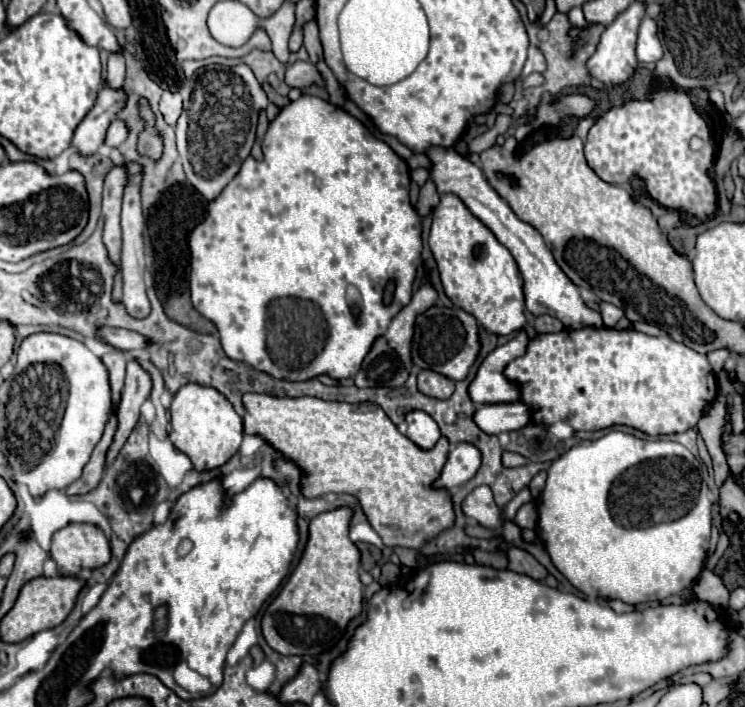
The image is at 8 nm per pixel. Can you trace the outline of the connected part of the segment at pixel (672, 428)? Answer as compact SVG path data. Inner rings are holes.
M562 329L558 333L538 333L528 341L526 353L510 361L504 369L508 381L520 387L520 401L530 407L534 425L554 425L566 421L574 431L602 431L612 425L628 425L646 435L672 435L692 429L712 405L718 383L706 359L668 335L650 337L632 329Z

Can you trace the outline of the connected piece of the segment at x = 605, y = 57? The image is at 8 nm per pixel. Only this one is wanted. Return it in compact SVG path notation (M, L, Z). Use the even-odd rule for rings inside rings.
M634 1L626 11L622 11L602 33L598 47L594 51L594 55L588 59L586 67L588 73L598 79L600 83L606 85L620 85L626 83L632 73L634 73L634 63L636 63L636 53L634 53L634 45L636 45L636 33L638 33L638 23L644 17L644 3Z

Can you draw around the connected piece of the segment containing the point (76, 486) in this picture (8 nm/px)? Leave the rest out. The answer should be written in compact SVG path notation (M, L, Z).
M112 415L110 421L106 423L104 435L102 435L100 443L96 445L90 461L86 463L86 467L84 467L84 471L82 471L82 477L76 479L76 481L66 489L66 495L70 495L70 497L72 497L72 495L84 495L84 493L92 491L92 489L100 483L100 479L102 479L102 475L104 475L106 451L108 451L108 447L110 447L110 443L112 443L114 431L116 431L116 415Z

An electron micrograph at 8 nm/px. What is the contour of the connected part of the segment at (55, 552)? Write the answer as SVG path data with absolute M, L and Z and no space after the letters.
M66 525L52 537L52 549L50 557L58 565L58 573L64 577L74 577L82 569L98 569L110 561L110 543L104 537L104 533L96 525Z

